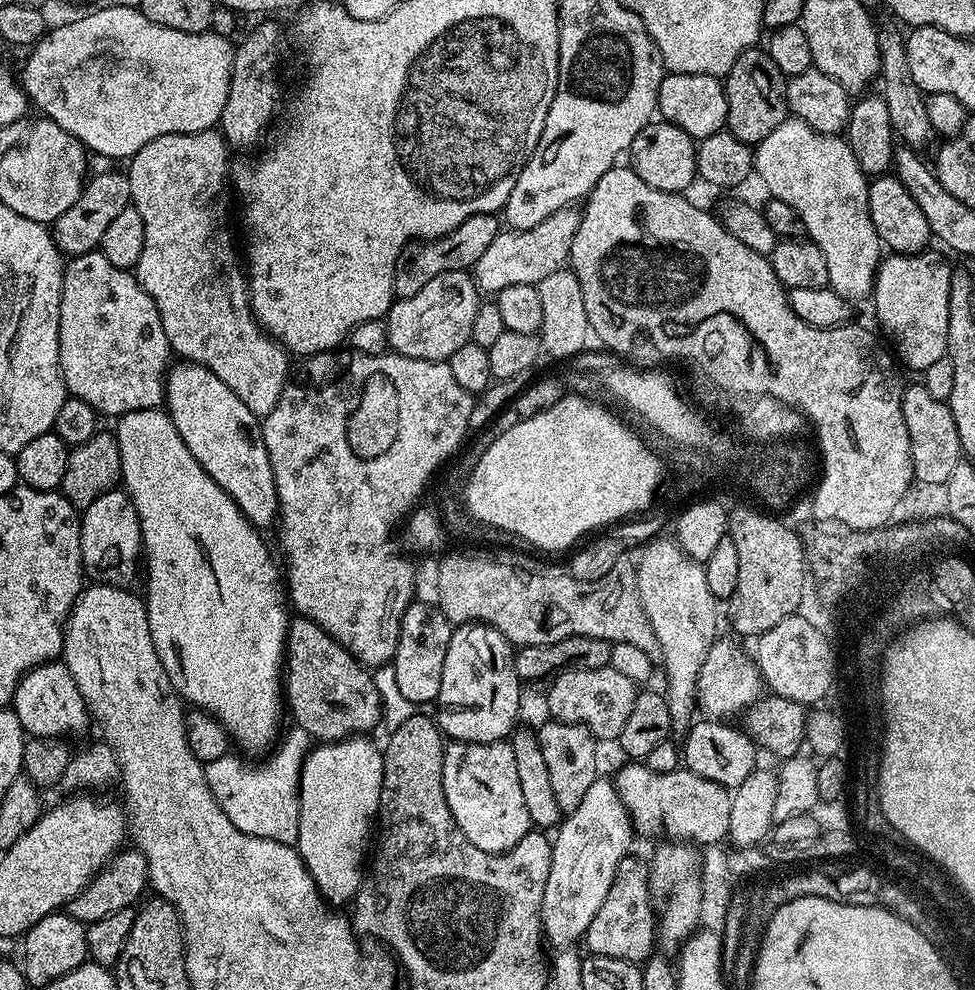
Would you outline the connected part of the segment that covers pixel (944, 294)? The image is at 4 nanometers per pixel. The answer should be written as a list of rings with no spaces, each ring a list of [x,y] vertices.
[[[932,251],[913,256],[885,255],[876,270],[876,316],[896,339],[895,351],[898,356],[900,351],[903,367],[913,368],[916,374],[923,374],[926,366],[938,362],[948,350],[946,330],[950,322],[950,282],[954,268]]]

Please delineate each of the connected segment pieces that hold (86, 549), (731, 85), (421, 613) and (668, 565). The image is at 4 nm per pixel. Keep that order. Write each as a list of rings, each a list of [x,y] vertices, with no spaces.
[[[115,488],[104,492],[88,508],[80,520],[80,545],[85,575],[93,581],[125,587],[136,574],[142,554],[141,524],[136,507],[125,491]]]
[[[763,47],[748,48],[730,66],[727,76],[722,80],[724,93],[726,94],[726,106],[728,107],[727,131],[734,134],[742,143],[749,146],[760,144],[774,130],[778,130],[780,123],[789,119],[788,99],[786,90],[788,80],[774,66],[774,58]]]
[[[413,602],[408,605],[406,614],[402,614],[394,667],[398,674],[398,687],[408,701],[424,706],[431,705],[438,698],[438,686],[442,686],[442,662],[446,662],[446,650],[453,631],[453,625],[435,603]]]
[[[653,539],[643,545],[641,552],[644,553],[636,564],[636,581],[642,610],[646,610],[646,618],[650,618],[654,638],[660,647],[659,659],[664,659],[662,695],[668,707],[668,717],[672,719],[673,729],[682,732],[693,719],[692,711],[697,711],[696,684],[700,681],[700,671],[706,662],[706,654],[718,638],[718,602],[714,594],[710,594],[710,586],[706,586],[703,563],[691,560],[675,539],[660,539]]]

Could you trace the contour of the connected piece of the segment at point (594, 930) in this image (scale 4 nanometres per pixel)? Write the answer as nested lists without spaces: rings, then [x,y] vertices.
[[[629,854],[618,862],[618,870],[610,891],[594,922],[590,922],[587,932],[582,937],[588,943],[587,951],[593,956],[618,958],[630,964],[639,965],[653,955],[652,943],[658,940],[658,916],[654,911],[654,895],[649,884],[649,865],[640,861],[636,854]]]

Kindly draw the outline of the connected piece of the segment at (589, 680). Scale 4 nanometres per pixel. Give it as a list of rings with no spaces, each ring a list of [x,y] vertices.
[[[611,666],[590,670],[589,668],[570,668],[557,672],[551,677],[548,688],[548,716],[567,724],[581,724],[590,730],[597,741],[619,741],[622,726],[634,708],[634,698],[638,691],[637,681],[618,674]]]

